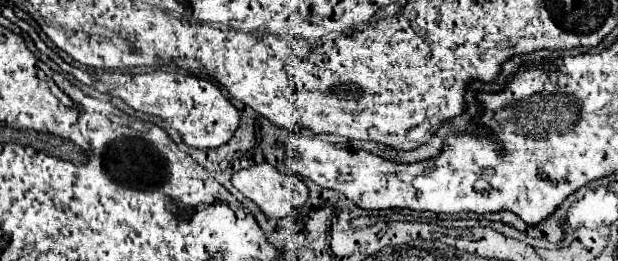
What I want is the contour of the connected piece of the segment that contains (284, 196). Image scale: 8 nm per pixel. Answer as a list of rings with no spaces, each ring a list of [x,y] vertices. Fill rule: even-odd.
[[[261,163],[261,165],[253,165],[249,169],[237,171],[231,177],[231,183],[239,193],[243,193],[247,199],[251,199],[265,217],[273,217],[273,219],[283,219],[283,217],[291,215],[295,209],[303,207],[305,201],[309,199],[309,189],[297,175],[283,175],[269,163]]]

